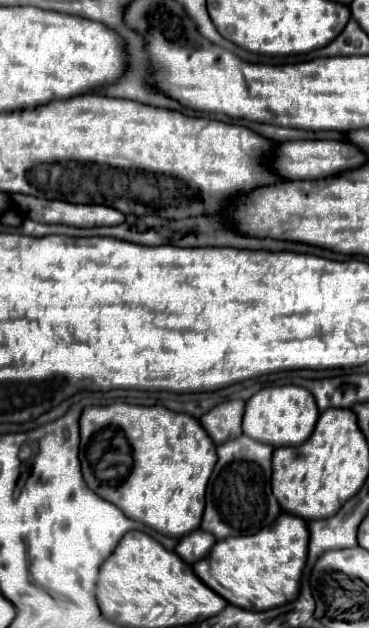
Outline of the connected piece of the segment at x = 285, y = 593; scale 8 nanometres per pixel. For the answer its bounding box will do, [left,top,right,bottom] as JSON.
[194,513,308,611]

